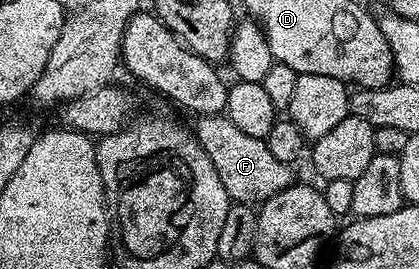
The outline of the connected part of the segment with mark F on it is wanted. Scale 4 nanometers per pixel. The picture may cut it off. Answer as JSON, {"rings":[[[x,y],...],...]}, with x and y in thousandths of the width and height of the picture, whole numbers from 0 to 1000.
{"rings":[[[535,428],[473,435],[465,454],[458,465],[463,517],[487,576],[506,591],[506,621],[516,621],[516,651],[525,651],[525,680],[535,680],[535,710],[544,710],[551,751],[606,770],[704,684],[706,658],[692,632],[699,625],[685,602],[659,591],[659,576],[640,561],[628,513],[582,502],[582,487],[573,487],[573,472]]]}

